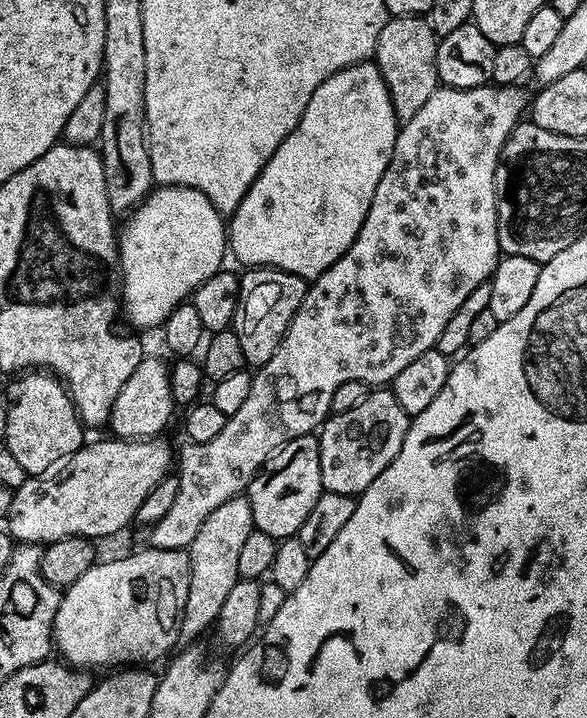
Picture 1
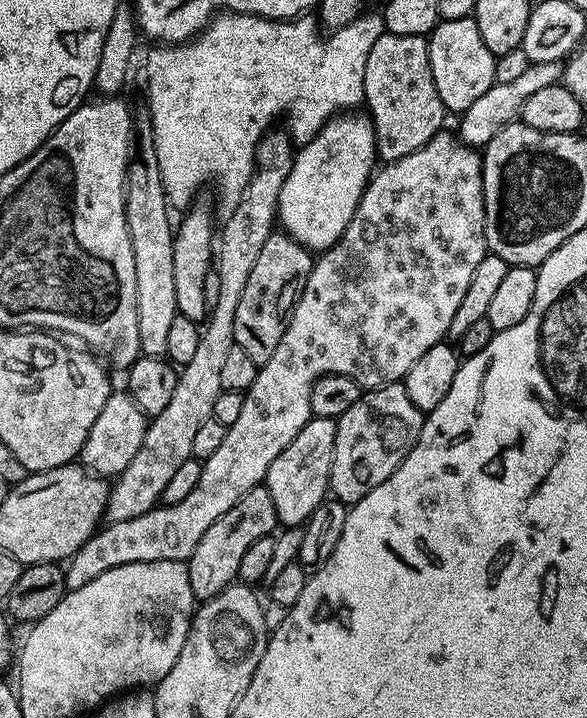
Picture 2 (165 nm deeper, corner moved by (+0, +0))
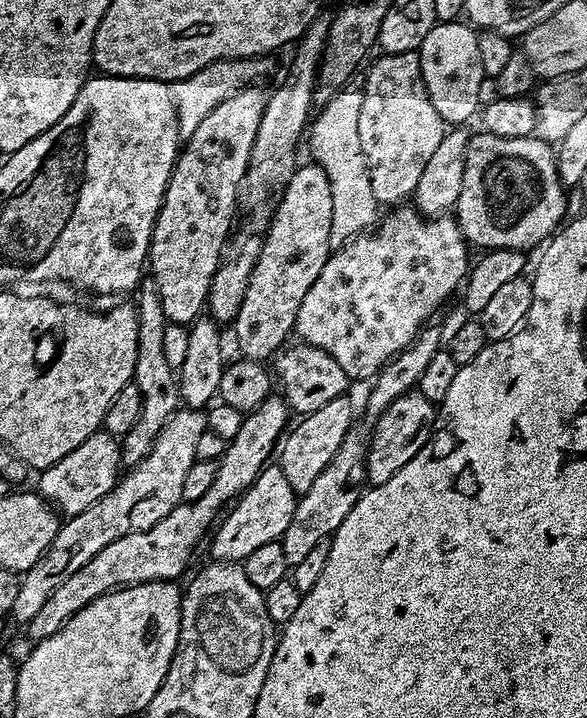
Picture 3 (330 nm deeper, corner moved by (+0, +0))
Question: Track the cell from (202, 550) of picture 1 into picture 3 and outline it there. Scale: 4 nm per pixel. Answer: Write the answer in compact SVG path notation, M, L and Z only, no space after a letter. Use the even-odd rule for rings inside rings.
M272 462L263 467L256 480L227 509L228 517L219 521L212 538L211 559L216 562L242 562L253 550L258 550L258 546L280 540L294 515L297 499L298 493L290 486L286 474L282 474L279 463Z

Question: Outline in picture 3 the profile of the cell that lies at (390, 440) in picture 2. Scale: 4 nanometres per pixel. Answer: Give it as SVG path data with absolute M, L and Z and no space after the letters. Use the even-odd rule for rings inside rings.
M411 390L394 398L372 427L368 444L367 483L375 486L394 478L394 474L398 474L398 470L402 470L402 466L418 454L418 450L425 448L432 439L437 415L437 405L428 401L419 390Z

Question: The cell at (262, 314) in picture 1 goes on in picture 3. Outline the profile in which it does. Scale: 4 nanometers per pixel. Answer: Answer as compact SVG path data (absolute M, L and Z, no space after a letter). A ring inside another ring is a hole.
M315 162L301 163L290 178L290 182L279 193L280 205L272 216L272 225L262 236L258 262L250 274L245 297L234 321L236 344L240 347L239 355L250 360L268 362L285 347L286 341L293 335L298 318L298 306L306 298L306 290L314 286L314 278L322 274L322 266L333 251L330 242L330 218L334 218L334 198L330 194L330 178Z

